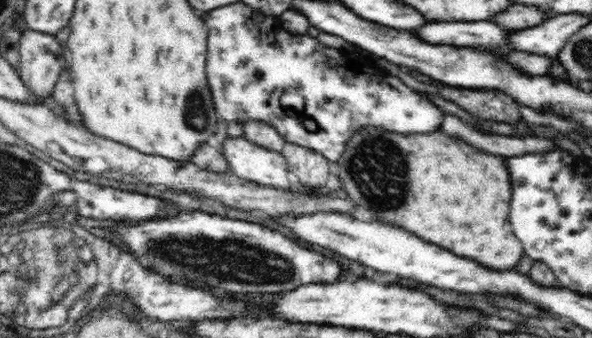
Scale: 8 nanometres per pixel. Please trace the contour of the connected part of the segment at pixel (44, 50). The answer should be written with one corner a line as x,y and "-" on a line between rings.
28,29
22,31
17,74
36,98
48,98
53,93
54,85
66,67
61,56
63,48
53,35

